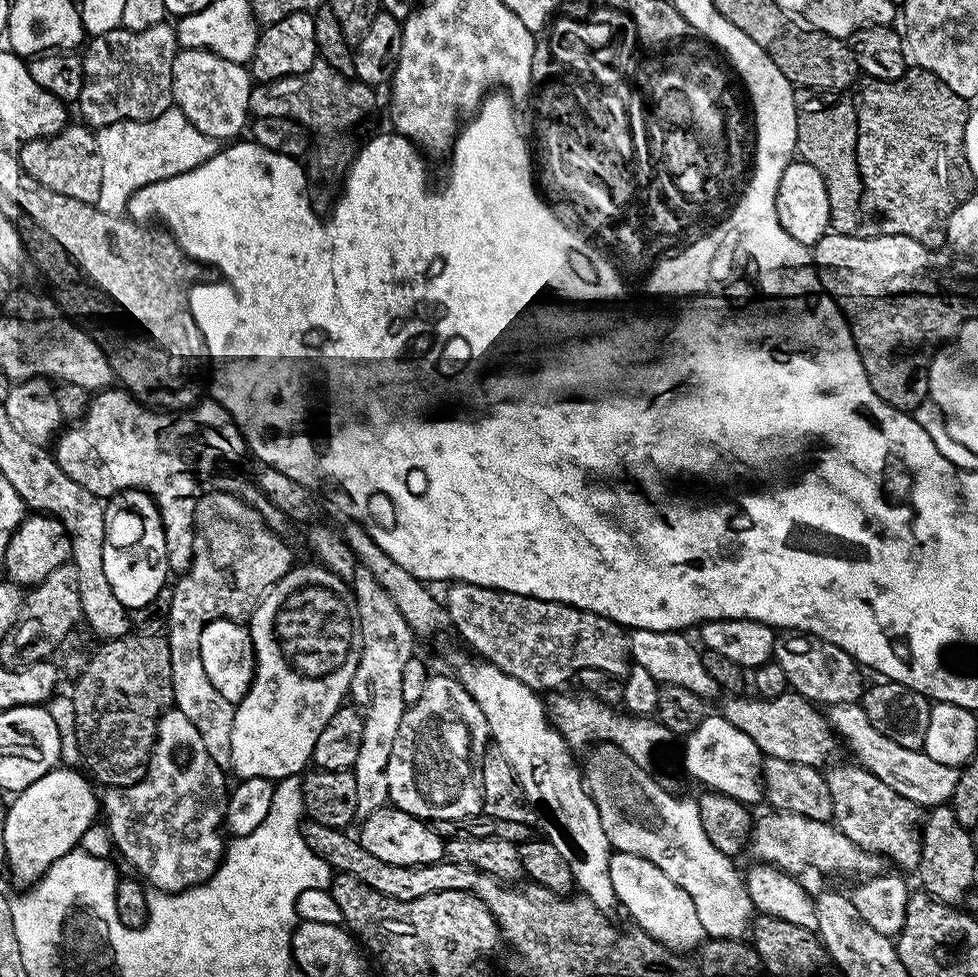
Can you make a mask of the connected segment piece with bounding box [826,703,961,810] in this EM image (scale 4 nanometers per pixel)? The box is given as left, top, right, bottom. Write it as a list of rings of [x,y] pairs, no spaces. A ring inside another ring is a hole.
[[[859,703],[834,704],[827,709],[828,722],[837,737],[853,752],[855,763],[870,774],[882,778],[894,794],[902,794],[902,798],[910,798],[910,802],[920,805],[921,809],[931,810],[944,806],[951,801],[954,788],[958,786],[961,769],[934,762],[928,753],[919,748],[903,748],[894,742],[894,738],[886,738],[882,730],[878,730],[866,718],[866,710]]]

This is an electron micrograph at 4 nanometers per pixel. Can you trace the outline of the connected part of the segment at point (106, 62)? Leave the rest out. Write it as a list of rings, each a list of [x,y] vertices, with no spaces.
[[[168,22],[137,32],[121,26],[91,37],[82,52],[84,81],[78,107],[84,115],[83,123],[99,130],[127,120],[153,120],[173,107],[172,75],[177,51],[176,29]]]

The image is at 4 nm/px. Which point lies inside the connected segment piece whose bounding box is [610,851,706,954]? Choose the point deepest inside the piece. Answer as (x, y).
(658, 906)

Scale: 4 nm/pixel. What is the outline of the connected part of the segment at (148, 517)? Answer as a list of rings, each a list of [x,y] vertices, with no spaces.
[[[125,490],[107,501],[104,517],[106,538],[102,566],[106,570],[106,582],[110,582],[114,598],[122,602],[125,610],[147,608],[159,592],[165,591],[167,584],[164,583],[170,579],[166,534],[156,503],[146,492]]]

